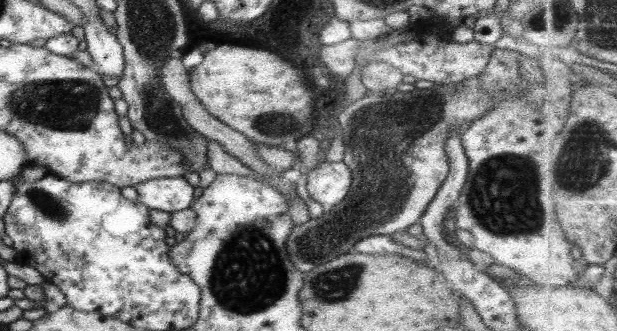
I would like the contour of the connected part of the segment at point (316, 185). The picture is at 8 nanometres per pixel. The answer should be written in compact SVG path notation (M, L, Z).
M320 161L307 173L306 191L325 209L344 199L352 180L350 170L342 163Z

